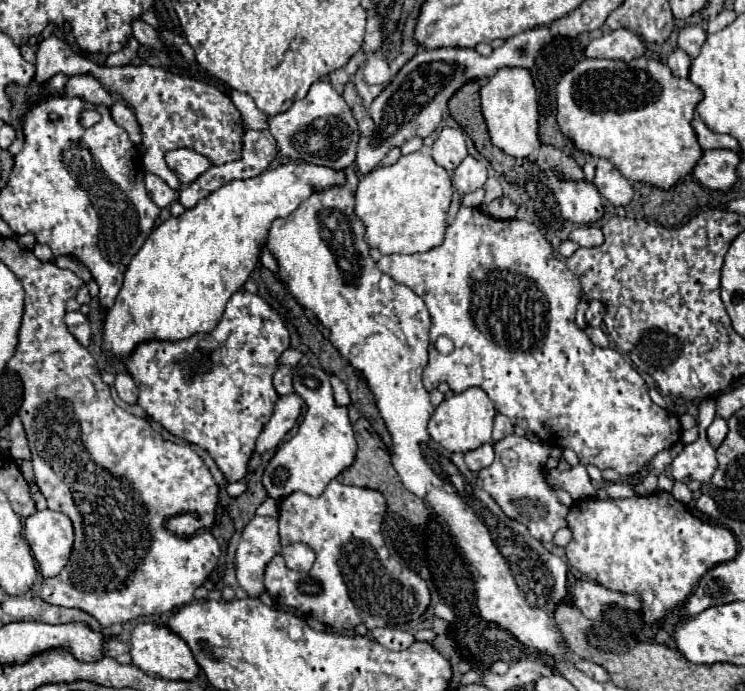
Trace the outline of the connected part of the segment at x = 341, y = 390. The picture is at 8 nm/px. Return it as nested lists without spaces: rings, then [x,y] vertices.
[[[330,375],[330,383],[332,383],[332,389],[334,389],[334,401],[336,401],[336,405],[338,407],[350,405],[350,397],[348,397],[346,385],[338,377],[334,377],[334,375]]]

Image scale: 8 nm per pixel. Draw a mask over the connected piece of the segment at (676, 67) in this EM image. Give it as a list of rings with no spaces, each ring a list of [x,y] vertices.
[[[676,49],[676,51],[668,57],[668,67],[672,69],[672,73],[674,73],[676,77],[688,77],[690,57],[688,57],[682,49]]]

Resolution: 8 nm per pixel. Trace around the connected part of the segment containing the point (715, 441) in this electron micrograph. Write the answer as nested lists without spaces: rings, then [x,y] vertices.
[[[714,419],[712,425],[706,429],[708,441],[710,441],[710,445],[712,445],[714,449],[720,447],[720,443],[722,443],[724,437],[726,437],[726,433],[728,433],[728,425],[726,425],[724,419]]]

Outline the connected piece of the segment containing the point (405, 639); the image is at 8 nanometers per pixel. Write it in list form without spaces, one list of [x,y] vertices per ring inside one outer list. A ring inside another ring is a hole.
[[[386,626],[370,629],[372,639],[376,639],[380,645],[384,645],[390,651],[402,651],[414,643],[414,635],[406,633],[397,626]]]

